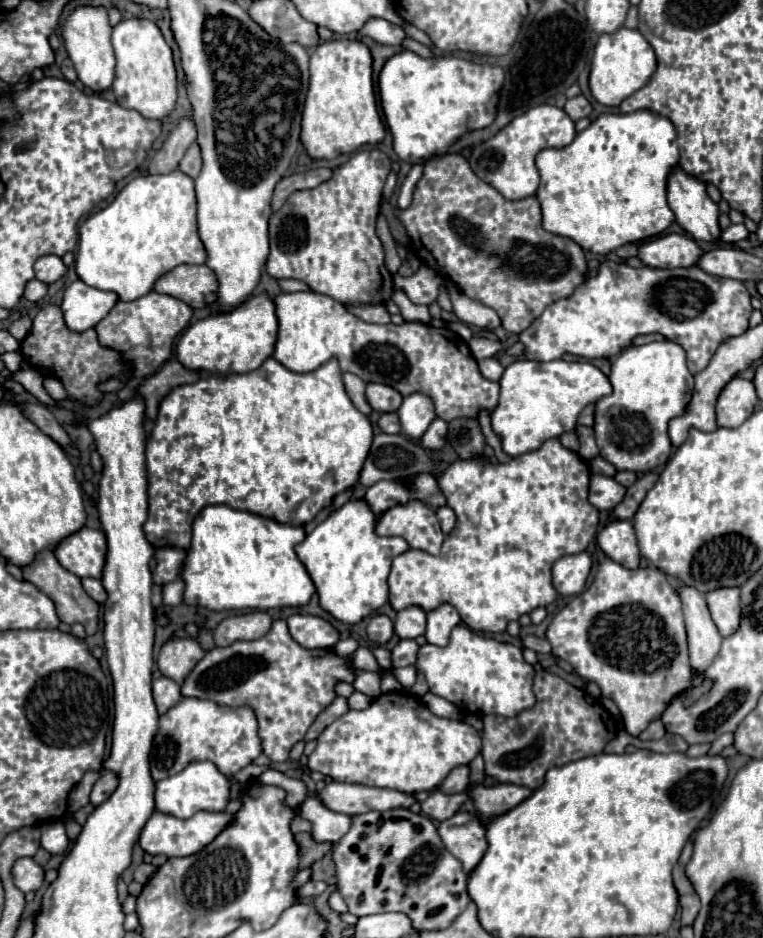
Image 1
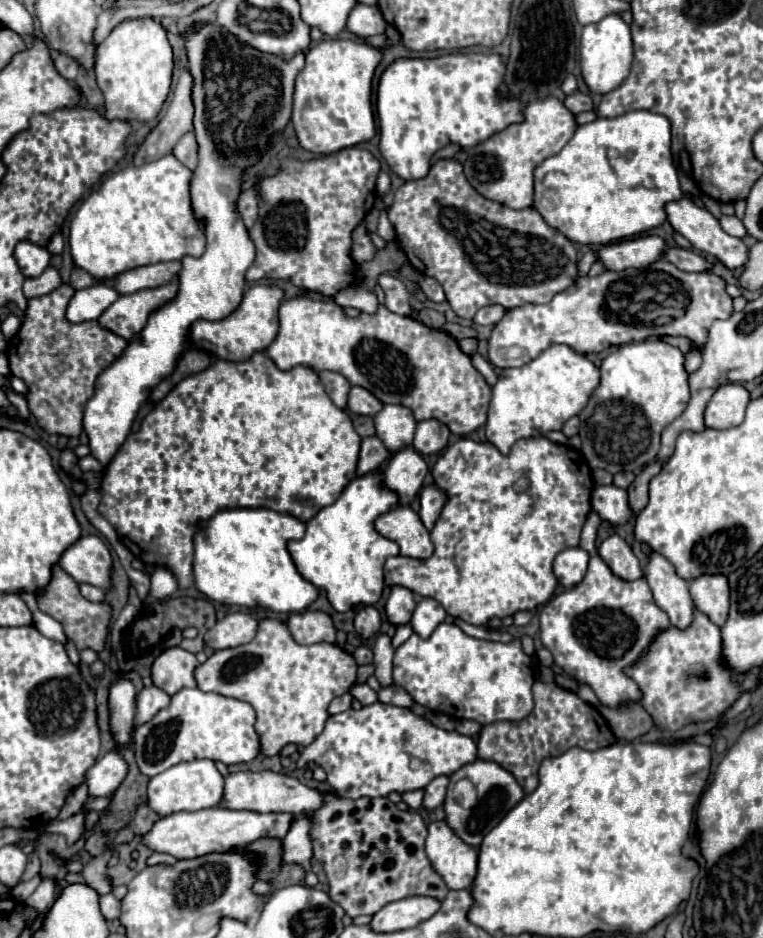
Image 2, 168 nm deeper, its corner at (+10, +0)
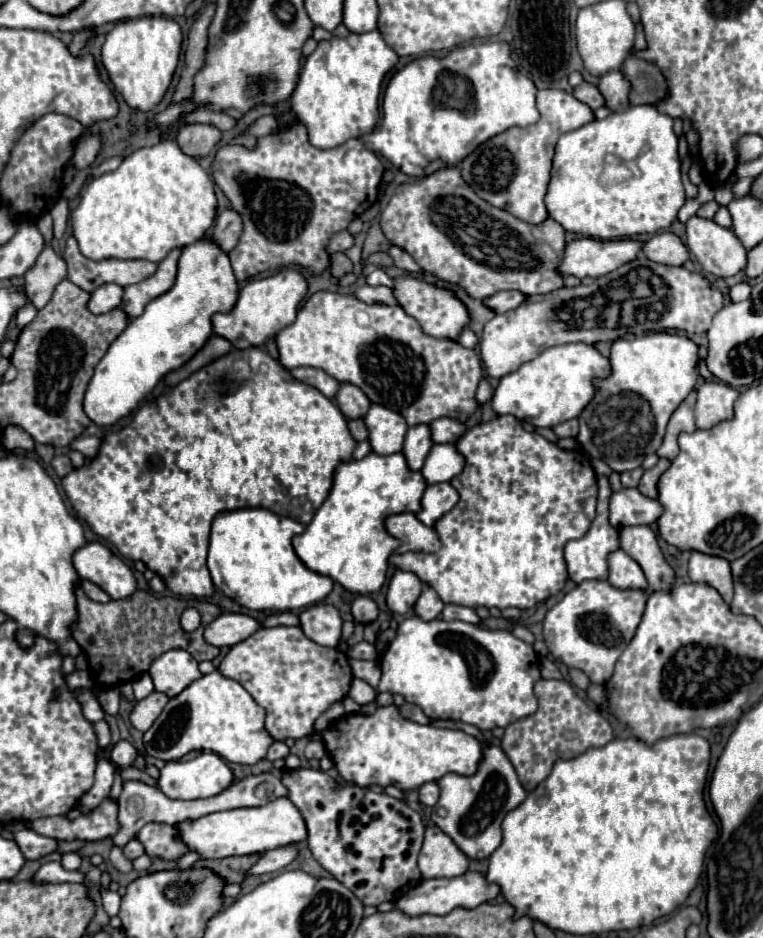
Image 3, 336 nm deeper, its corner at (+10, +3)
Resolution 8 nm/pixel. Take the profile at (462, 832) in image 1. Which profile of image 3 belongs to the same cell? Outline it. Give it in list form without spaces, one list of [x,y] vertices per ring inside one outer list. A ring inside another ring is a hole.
[[[427,827],[417,865],[423,879],[441,879],[465,873],[469,859],[439,827]]]

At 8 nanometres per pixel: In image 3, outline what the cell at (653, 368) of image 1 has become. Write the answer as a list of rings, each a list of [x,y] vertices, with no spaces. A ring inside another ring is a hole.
[[[649,331],[640,337],[629,334],[617,339],[609,355],[613,375],[609,379],[595,381],[597,393],[591,399],[591,403],[583,409],[583,413],[579,415],[577,441],[583,445],[583,449],[589,451],[591,457],[603,459],[617,473],[633,471],[635,467],[639,467],[645,455],[655,453],[661,447],[669,417],[679,407],[679,403],[695,389],[695,383],[699,377],[697,351],[699,351],[697,343],[693,343],[689,337],[669,331]]]

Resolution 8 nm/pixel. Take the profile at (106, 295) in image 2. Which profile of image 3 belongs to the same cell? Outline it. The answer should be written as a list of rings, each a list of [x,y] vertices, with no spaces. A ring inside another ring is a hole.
[[[115,283],[103,285],[91,293],[89,311],[91,313],[107,313],[107,311],[119,307],[121,299],[123,299],[123,287],[121,285],[115,285]]]

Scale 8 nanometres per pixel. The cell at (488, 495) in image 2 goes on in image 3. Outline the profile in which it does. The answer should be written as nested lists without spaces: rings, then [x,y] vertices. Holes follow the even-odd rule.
[[[501,415],[469,429],[457,443],[465,457],[465,469],[451,479],[459,491],[457,505],[445,513],[435,529],[443,541],[437,553],[393,555],[389,561],[405,571],[413,571],[423,583],[431,585],[445,603],[465,607],[517,607],[531,609],[551,595],[557,595],[567,581],[563,547],[571,539],[581,539],[595,519],[597,479],[589,459],[579,451],[563,451],[539,433],[525,431],[513,415]]]

